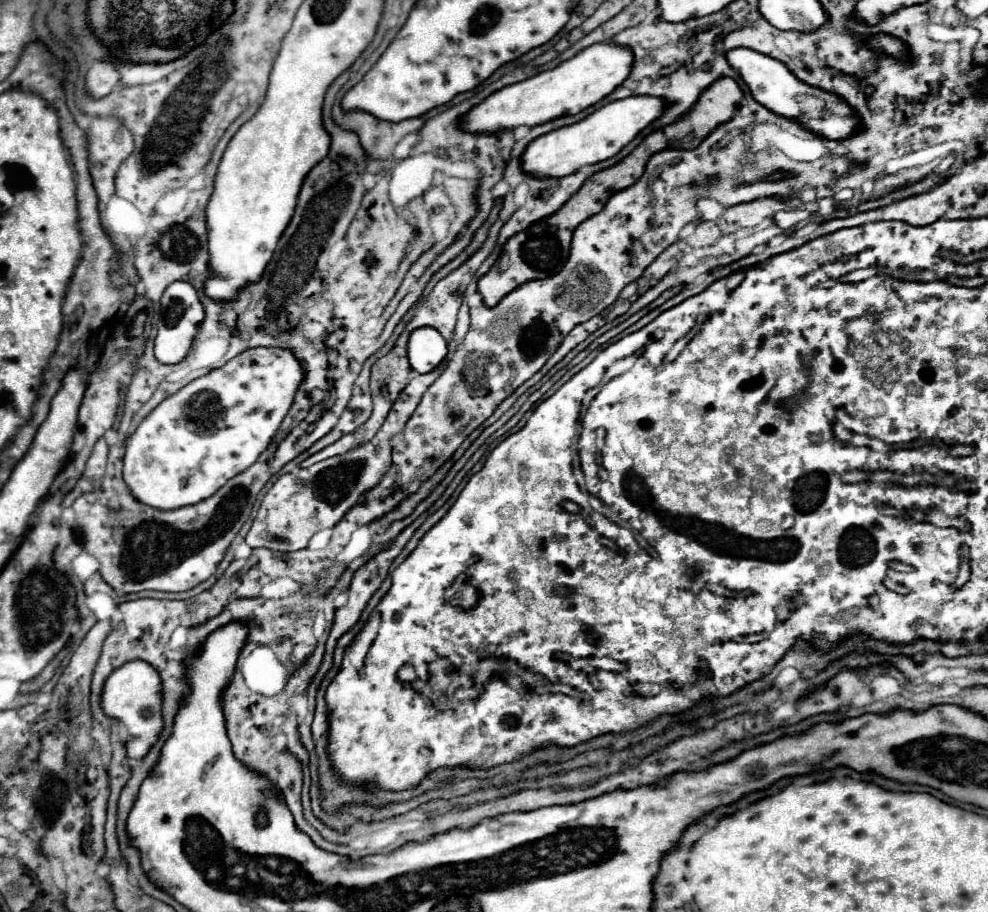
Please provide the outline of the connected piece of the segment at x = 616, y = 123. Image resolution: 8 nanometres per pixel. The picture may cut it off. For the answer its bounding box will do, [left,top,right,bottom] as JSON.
[521,96,663,178]

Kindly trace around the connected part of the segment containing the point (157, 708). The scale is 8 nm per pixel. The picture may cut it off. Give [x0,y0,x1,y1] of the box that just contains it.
[101,662,163,760]

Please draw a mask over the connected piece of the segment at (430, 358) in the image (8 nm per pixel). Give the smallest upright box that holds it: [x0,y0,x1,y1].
[407,326,447,374]

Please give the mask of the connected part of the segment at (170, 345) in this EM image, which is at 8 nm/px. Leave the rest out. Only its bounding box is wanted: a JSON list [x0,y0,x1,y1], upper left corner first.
[155,282,205,364]

